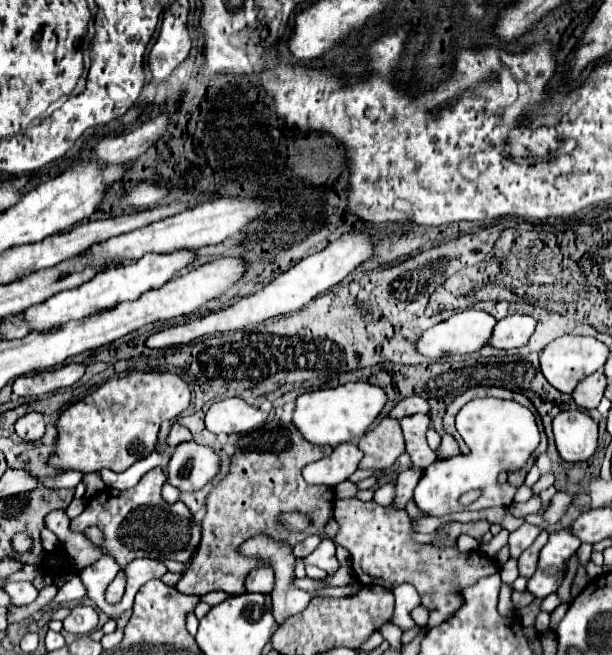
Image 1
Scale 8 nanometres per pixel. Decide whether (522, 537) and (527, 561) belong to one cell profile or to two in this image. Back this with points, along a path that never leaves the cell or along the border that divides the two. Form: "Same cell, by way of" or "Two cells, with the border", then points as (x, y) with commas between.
Two cells, with the border (518, 559), (525, 550), (535, 543), (535, 540), (545, 529)

